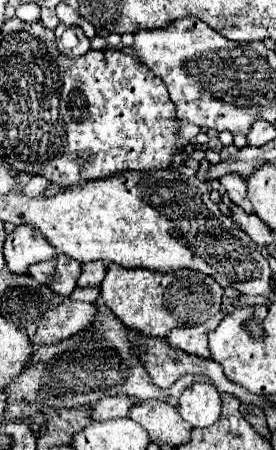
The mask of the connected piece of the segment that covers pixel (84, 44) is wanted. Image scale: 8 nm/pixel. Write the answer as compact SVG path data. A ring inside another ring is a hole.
M62 23L56 27L56 45L68 57L80 57L90 49L90 41L80 27L66 27Z

